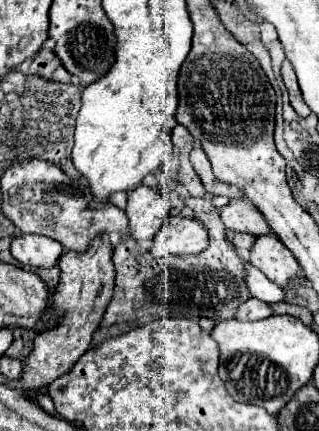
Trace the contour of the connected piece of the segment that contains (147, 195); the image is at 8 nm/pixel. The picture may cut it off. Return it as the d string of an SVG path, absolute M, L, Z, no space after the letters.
M139 186L133 192L129 192L125 214L129 218L131 238L135 240L155 238L159 228L163 228L169 216L169 210L171 210L171 204L161 194L161 190Z

